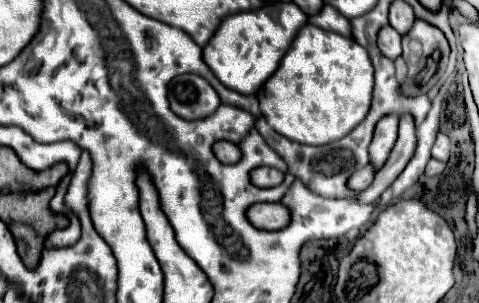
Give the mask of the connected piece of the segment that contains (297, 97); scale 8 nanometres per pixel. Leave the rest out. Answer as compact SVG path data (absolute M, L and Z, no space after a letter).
M305 24L305 28L301 28L297 40L293 40L277 72L257 92L263 116L281 136L293 142L313 146L341 140L357 124L361 124L361 120L365 120L369 112L371 96L373 96L373 64L367 48L359 46L353 38L345 38L337 32L325 32L315 24Z

